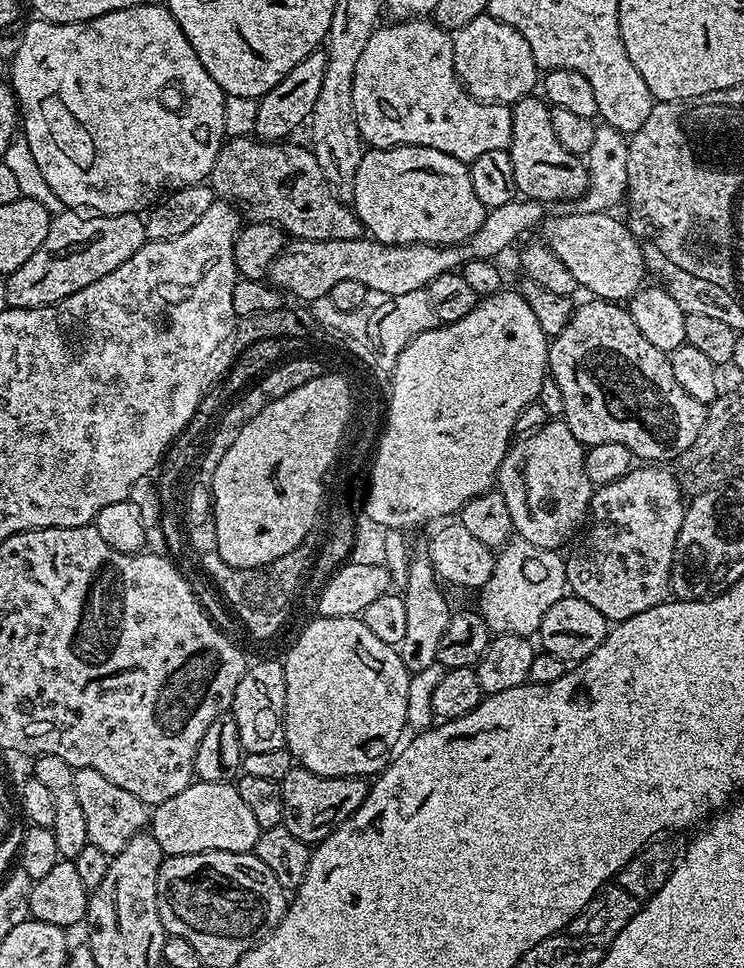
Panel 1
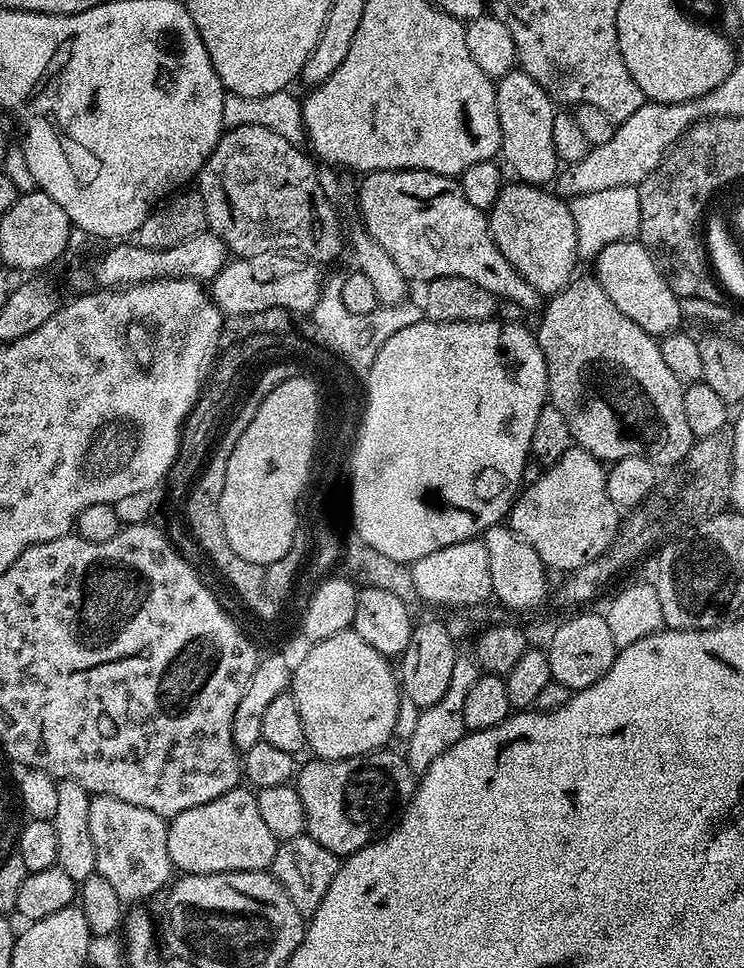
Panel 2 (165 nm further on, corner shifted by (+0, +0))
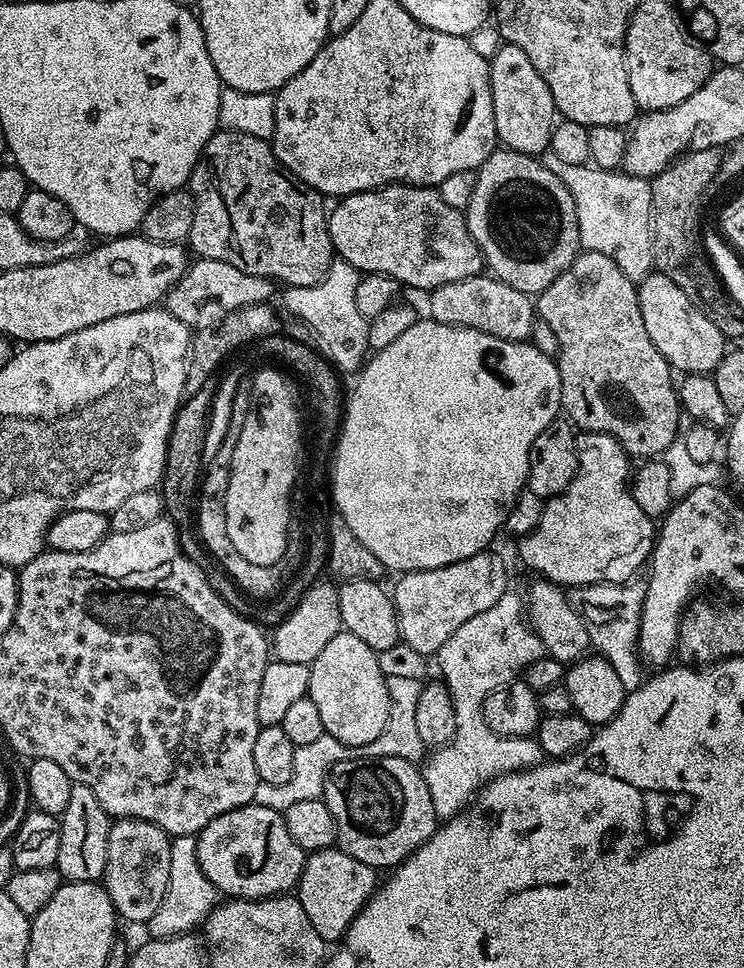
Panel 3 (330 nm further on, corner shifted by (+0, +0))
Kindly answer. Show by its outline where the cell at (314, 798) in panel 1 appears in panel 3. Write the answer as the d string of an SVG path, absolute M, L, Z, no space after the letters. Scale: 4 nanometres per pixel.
M360 754L355 758L349 758L338 762L328 771L328 777L324 783L323 799L326 806L330 809L330 814L334 818L334 826L336 827L336 844L346 854L350 854L350 858L358 858L358 862L366 862L366 866L377 870L391 870L398 867L407 856L412 856L419 848L436 833L438 827L438 817L434 810L434 802L430 802L430 790L424 781L424 773L413 761L406 758L398 758L397 756L369 756L367 754Z

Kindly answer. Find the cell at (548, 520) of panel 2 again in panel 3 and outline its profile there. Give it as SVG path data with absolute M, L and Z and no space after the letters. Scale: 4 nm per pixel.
M580 432L576 438L576 445L578 446L578 470L575 478L570 482L570 486L562 494L552 497L541 507L540 521L538 526L527 536L519 537L518 544L520 544L520 560L529 568L530 571L536 572L537 577L549 580L552 584L559 584L565 589L574 587L582 587L584 584L602 584L611 581L613 577L620 582L628 582L633 579L632 576L640 567L643 569L649 563L652 546L656 543L658 535L657 525L654 523L653 517L646 514L646 510L642 510L642 506L638 506L638 502L634 502L634 494L632 493L632 486L630 483L630 468L628 472L628 463L630 457L625 452L624 447L614 438L610 438L610 434L598 434L597 432Z

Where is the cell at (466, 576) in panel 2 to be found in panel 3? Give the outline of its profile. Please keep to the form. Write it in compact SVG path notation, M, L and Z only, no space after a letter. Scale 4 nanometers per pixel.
M485 550L470 558L462 558L462 562L454 562L450 566L438 566L434 570L418 570L406 572L399 577L394 588L396 617L400 627L401 641L409 644L416 652L428 656L439 653L440 648L462 626L462 622L470 622L474 614L482 614L482 610L490 610L498 598L509 587L508 568L504 560L493 550Z

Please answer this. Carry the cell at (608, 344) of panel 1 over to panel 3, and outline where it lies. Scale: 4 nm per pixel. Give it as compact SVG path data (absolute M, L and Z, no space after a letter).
M581 251L575 262L571 264L566 271L562 274L558 274L558 278L554 278L554 282L550 282L550 286L546 286L546 290L539 292L535 297L534 303L539 319L546 321L550 329L554 330L554 335L558 340L559 355L555 357L555 361L560 371L560 381L562 382L562 398L560 402L567 419L571 421L580 432L610 434L610 438L614 438L619 442L624 447L629 457L663 457L667 448L681 435L682 426L680 428L680 420L682 421L682 409L680 406L678 388L674 380L672 384L674 369L668 365L666 358L662 358L662 354L658 354L658 346L654 346L654 342L650 342L650 334L646 334L646 322L642 318L642 310L640 309L640 301L638 299L638 288L633 280L626 278L626 274L622 274L622 270L619 266L610 258L606 258L606 254Z

